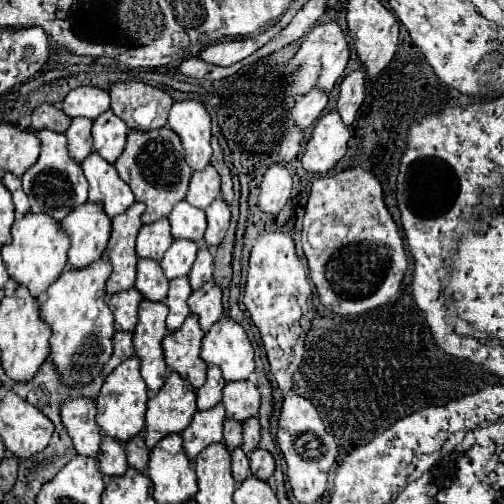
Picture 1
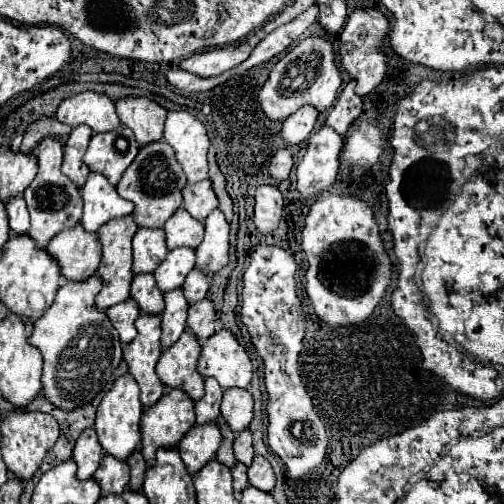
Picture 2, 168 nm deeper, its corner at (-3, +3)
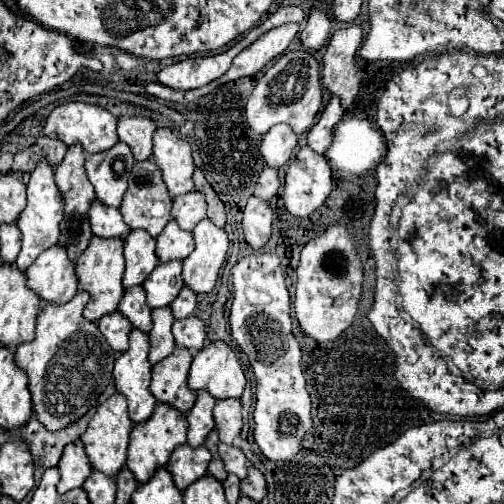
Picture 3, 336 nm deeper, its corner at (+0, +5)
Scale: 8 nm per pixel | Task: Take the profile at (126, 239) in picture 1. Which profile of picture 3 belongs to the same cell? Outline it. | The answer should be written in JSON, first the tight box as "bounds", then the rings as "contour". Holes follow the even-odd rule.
{"bounds":[76,237,124,321],"contour":[[[92,237],[88,249],[78,257],[76,261],[76,279],[78,279],[78,289],[90,293],[90,301],[84,307],[84,317],[88,321],[98,321],[100,317],[116,311],[124,287],[122,287],[122,273],[124,273],[124,255],[122,255],[122,239],[98,239]]]}

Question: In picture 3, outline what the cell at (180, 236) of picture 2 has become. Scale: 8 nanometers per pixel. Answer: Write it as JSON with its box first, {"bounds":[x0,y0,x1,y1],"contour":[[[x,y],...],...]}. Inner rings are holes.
{"bounds":[156,221,194,263],"contour":[[[170,221],[164,231],[156,237],[156,255],[162,263],[166,261],[182,261],[188,257],[188,253],[194,249],[192,233],[182,231],[176,221]]]}

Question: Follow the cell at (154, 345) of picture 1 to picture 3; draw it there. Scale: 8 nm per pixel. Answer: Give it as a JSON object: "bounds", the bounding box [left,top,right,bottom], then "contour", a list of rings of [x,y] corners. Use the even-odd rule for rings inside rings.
{"bounds":[114,329,156,423],"contour":[[[132,329],[130,349],[116,359],[114,365],[114,385],[128,401],[128,415],[132,423],[148,421],[150,413],[156,407],[156,399],[150,395],[150,371],[148,363],[148,335]]]}

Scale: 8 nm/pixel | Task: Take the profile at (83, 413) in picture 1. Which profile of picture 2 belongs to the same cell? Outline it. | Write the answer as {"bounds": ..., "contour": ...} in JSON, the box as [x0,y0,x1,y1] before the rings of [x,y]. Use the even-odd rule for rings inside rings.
{"bounds":[73,427,103,479],"contour":[[[89,427],[79,435],[79,439],[75,443],[75,451],[73,451],[73,459],[79,467],[77,477],[79,479],[89,479],[93,475],[93,471],[97,471],[97,467],[101,463],[101,457],[103,457],[101,443],[99,443],[93,427]]]}

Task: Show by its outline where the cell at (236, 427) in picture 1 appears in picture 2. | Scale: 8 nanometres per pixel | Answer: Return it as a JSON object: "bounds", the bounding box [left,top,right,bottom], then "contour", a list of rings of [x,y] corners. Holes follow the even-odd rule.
{"bounds":[217,421,237,467],"contour":[[[221,421],[221,433],[223,433],[223,443],[217,451],[217,459],[227,465],[227,467],[233,467],[237,463],[235,455],[233,455],[233,439],[235,439],[235,433],[229,431],[229,425],[225,421]]]}

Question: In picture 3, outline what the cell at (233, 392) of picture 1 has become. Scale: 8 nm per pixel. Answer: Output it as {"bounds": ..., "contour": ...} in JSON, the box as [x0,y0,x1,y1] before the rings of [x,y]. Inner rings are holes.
{"bounds":[214,399,242,445],"contour":[[[224,399],[216,401],[214,407],[214,423],[222,443],[232,445],[242,429],[242,405],[238,399]]]}

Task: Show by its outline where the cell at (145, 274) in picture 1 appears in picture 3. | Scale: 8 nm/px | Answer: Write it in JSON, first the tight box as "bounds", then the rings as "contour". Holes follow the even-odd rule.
{"bounds":[116,285,152,333],"contour":[[[136,285],[134,289],[126,289],[124,297],[116,309],[126,317],[134,329],[140,329],[142,333],[150,333],[152,329],[152,319],[150,319],[150,309],[146,305],[146,293],[142,285]]]}

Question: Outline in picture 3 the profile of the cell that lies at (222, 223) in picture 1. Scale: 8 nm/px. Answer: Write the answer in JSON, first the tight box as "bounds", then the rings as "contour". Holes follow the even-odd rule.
{"bounds":[182,219,228,293],"contour":[[[210,219],[200,221],[194,231],[194,251],[184,259],[182,279],[194,293],[210,293],[218,281],[220,267],[226,261],[228,237],[226,231],[216,227]]]}

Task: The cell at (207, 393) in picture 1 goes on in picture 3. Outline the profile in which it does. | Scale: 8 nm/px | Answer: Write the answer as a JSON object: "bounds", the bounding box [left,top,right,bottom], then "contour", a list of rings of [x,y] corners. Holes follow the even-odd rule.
{"bounds":[186,391,214,447],"contour":[[[198,391],[196,393],[196,403],[188,411],[188,441],[186,445],[190,447],[200,447],[206,439],[206,435],[214,429],[214,419],[212,419],[212,409],[214,409],[214,397],[208,391]]]}

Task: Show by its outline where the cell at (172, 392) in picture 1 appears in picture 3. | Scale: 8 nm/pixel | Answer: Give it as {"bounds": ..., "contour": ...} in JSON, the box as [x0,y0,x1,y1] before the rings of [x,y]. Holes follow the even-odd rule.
{"bounds":[128,403,188,483],"contour":[[[158,403],[152,417],[140,425],[134,425],[130,433],[130,443],[128,443],[128,469],[134,473],[136,483],[146,483],[158,467],[164,467],[172,449],[186,443],[186,429],[188,423],[180,411],[166,403]]]}

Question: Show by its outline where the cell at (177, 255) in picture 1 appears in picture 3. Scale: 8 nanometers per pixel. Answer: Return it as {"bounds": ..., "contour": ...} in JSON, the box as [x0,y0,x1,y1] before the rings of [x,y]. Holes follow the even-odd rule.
{"bounds":[144,261,184,309],"contour":[[[168,261],[156,265],[156,269],[144,283],[146,303],[150,309],[166,307],[178,297],[180,289],[184,287],[180,273],[182,273],[182,261]]]}

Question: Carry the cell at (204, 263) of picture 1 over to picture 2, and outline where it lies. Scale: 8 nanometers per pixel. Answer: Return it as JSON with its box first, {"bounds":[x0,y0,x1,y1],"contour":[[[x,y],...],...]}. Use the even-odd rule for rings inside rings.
{"bounds":[183,267,209,303],"contour":[[[197,267],[187,275],[185,283],[183,283],[183,293],[185,293],[185,299],[189,303],[197,303],[201,299],[205,299],[209,291],[209,277],[207,275],[201,275],[197,271]]]}

